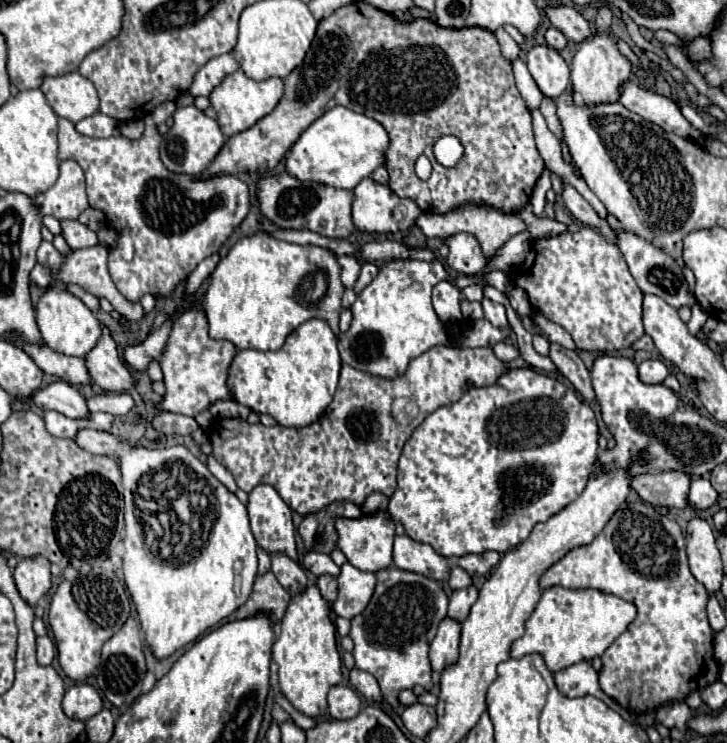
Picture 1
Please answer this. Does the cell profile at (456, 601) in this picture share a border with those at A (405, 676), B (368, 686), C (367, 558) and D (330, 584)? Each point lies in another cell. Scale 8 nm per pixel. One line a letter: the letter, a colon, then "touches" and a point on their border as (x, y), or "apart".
A: touches (447, 607)
B: apart
C: apart
D: apart

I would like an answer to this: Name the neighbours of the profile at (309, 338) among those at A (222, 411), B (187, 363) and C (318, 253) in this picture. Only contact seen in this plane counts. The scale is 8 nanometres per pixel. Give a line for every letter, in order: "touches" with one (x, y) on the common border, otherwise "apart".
A: touches (242, 404)
B: touches (228, 374)
C: touches (288, 335)

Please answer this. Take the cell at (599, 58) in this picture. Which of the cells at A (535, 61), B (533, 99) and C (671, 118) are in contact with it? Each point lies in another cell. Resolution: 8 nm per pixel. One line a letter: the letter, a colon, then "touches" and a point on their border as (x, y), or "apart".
A: touches (569, 76)
B: apart
C: touches (622, 88)

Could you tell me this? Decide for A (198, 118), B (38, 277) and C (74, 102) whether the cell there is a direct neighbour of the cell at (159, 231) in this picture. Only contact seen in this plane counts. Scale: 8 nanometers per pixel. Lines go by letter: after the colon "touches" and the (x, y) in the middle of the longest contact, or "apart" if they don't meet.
A: touches (169, 168)
B: touches (114, 282)
C: touches (67, 119)

